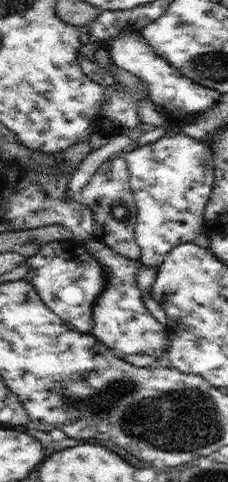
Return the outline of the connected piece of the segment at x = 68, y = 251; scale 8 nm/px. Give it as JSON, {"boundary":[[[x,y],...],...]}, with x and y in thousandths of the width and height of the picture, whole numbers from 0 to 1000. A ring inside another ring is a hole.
{"boundary":[[[325,494],[215,502],[114,541],[127,558],[110,579],[149,593],[193,631],[294,674],[355,691],[395,691],[412,676],[408,631],[461,600],[469,577],[456,554],[382,521],[368,500]]]}

